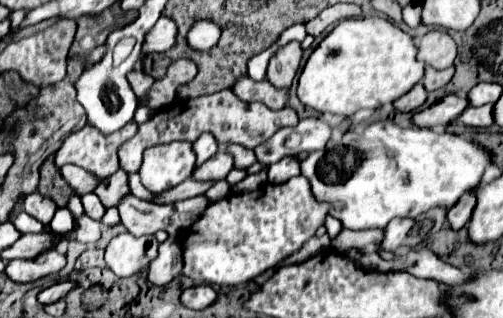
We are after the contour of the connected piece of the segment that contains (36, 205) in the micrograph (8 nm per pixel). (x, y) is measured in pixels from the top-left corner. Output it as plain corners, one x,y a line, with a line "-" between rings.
32,192
24,200
24,210
42,224
50,224
56,208
58,206
54,204
54,200
50,200
50,196
42,196
40,192

